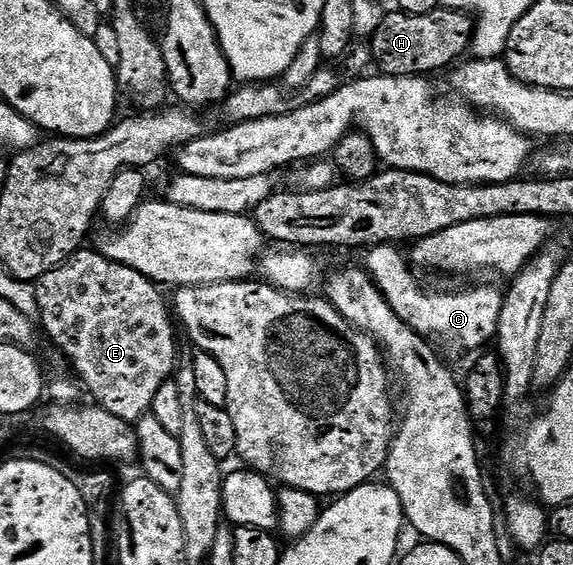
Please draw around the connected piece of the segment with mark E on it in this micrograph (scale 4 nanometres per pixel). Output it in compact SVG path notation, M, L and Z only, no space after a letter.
M89 247L82 248L73 254L68 261L57 268L47 271L47 275L40 278L35 283L37 293L37 303L39 311L39 323L43 325L43 329L47 336L54 341L56 352L60 353L66 362L68 360L73 364L76 380L83 386L84 392L90 393L92 400L97 408L107 411L111 415L115 415L115 419L123 419L130 423L136 423L146 413L150 412L155 399L155 391L159 391L159 387L163 387L163 383L170 380L174 376L175 370L179 364L177 358L177 333L175 328L175 319L171 314L170 306L167 304L167 297L164 297L162 290L158 288L149 278L139 275L139 271L135 271L126 265L120 265L108 259L100 253L100 251L89 250Z

